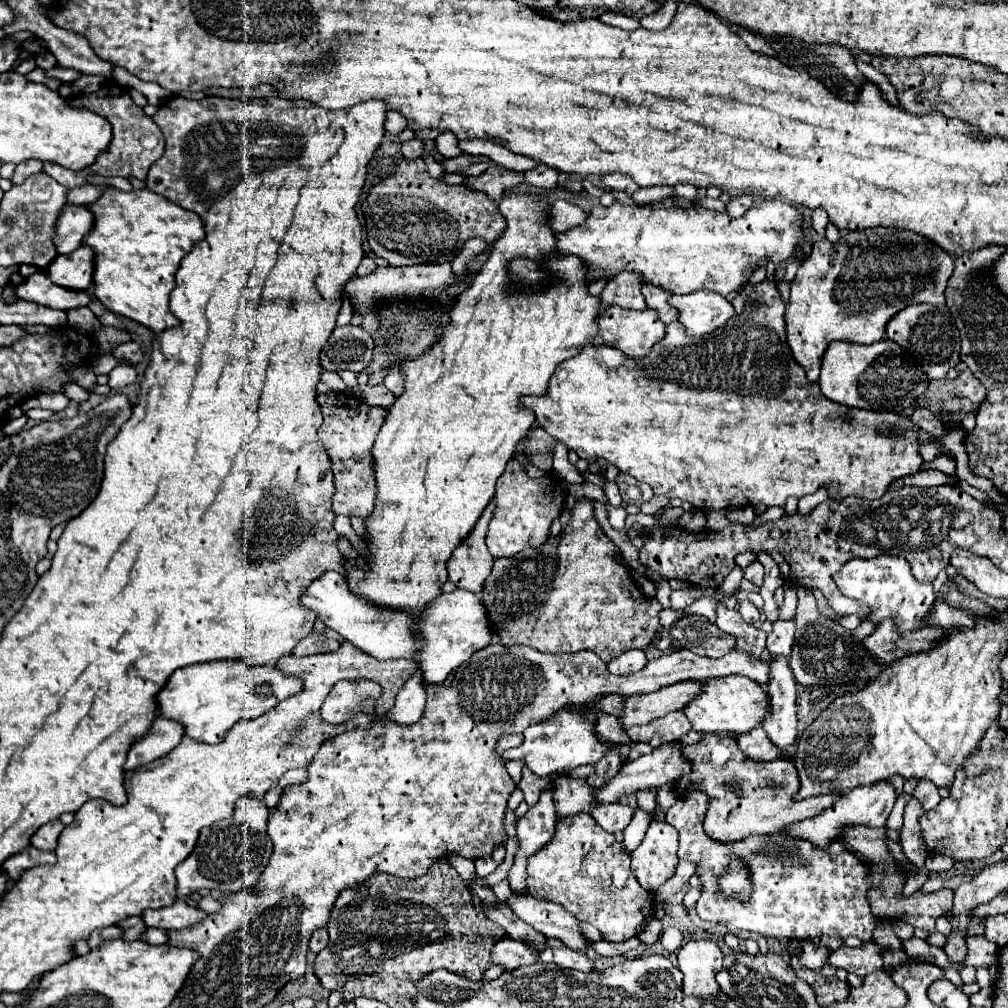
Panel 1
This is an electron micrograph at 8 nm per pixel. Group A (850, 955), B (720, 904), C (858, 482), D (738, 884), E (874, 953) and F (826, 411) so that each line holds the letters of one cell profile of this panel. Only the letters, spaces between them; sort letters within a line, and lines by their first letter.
A E
B
C F
D

